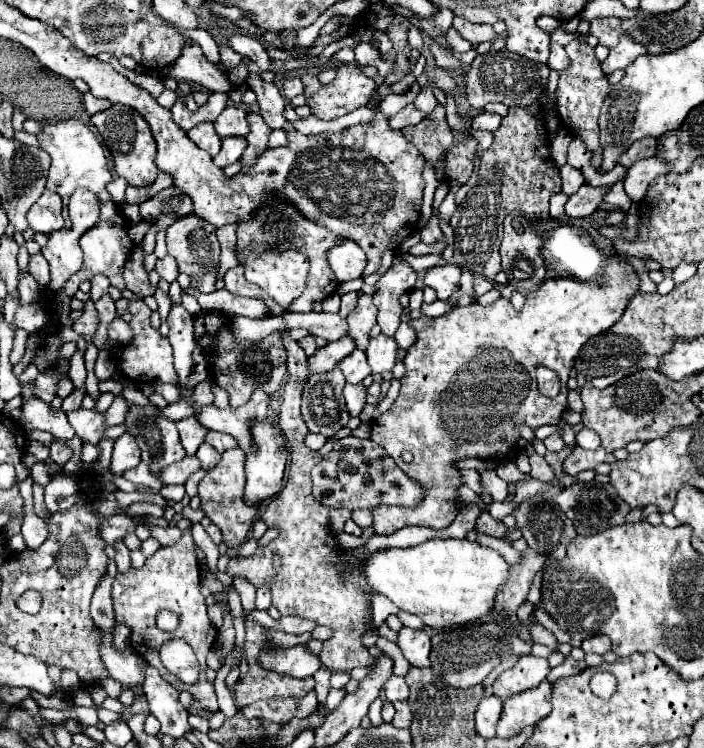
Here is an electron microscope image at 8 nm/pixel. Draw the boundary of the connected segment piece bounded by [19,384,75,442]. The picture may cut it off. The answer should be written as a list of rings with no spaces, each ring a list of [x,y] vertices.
[[[33,384],[21,386],[21,396],[23,396],[23,416],[19,424],[31,432],[31,430],[45,430],[51,432],[55,438],[69,442],[75,436],[75,430],[67,422],[65,412],[53,410],[49,404],[37,400],[33,394]]]

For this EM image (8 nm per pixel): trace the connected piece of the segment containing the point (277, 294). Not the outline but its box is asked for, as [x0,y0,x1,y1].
[243,250,309,312]

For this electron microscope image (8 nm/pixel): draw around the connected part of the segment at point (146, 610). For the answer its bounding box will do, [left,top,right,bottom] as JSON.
[113,532,217,712]

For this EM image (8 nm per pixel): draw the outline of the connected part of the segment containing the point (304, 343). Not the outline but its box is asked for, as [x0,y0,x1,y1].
[299,336,327,356]

